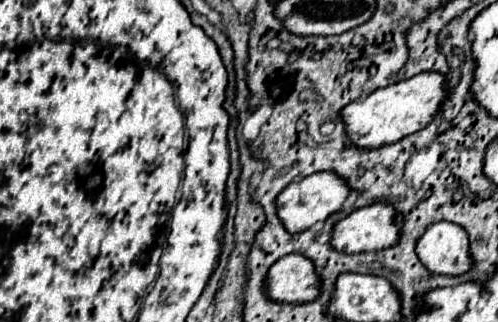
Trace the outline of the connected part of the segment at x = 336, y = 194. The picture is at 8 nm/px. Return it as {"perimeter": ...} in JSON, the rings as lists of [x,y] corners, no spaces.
{"perimeter":[[[317,172],[307,178],[291,182],[279,196],[277,196],[277,214],[287,232],[303,232],[311,228],[315,222],[327,220],[331,214],[339,212],[343,202],[349,198],[351,188],[347,188],[347,180],[339,180],[335,172]]]}

